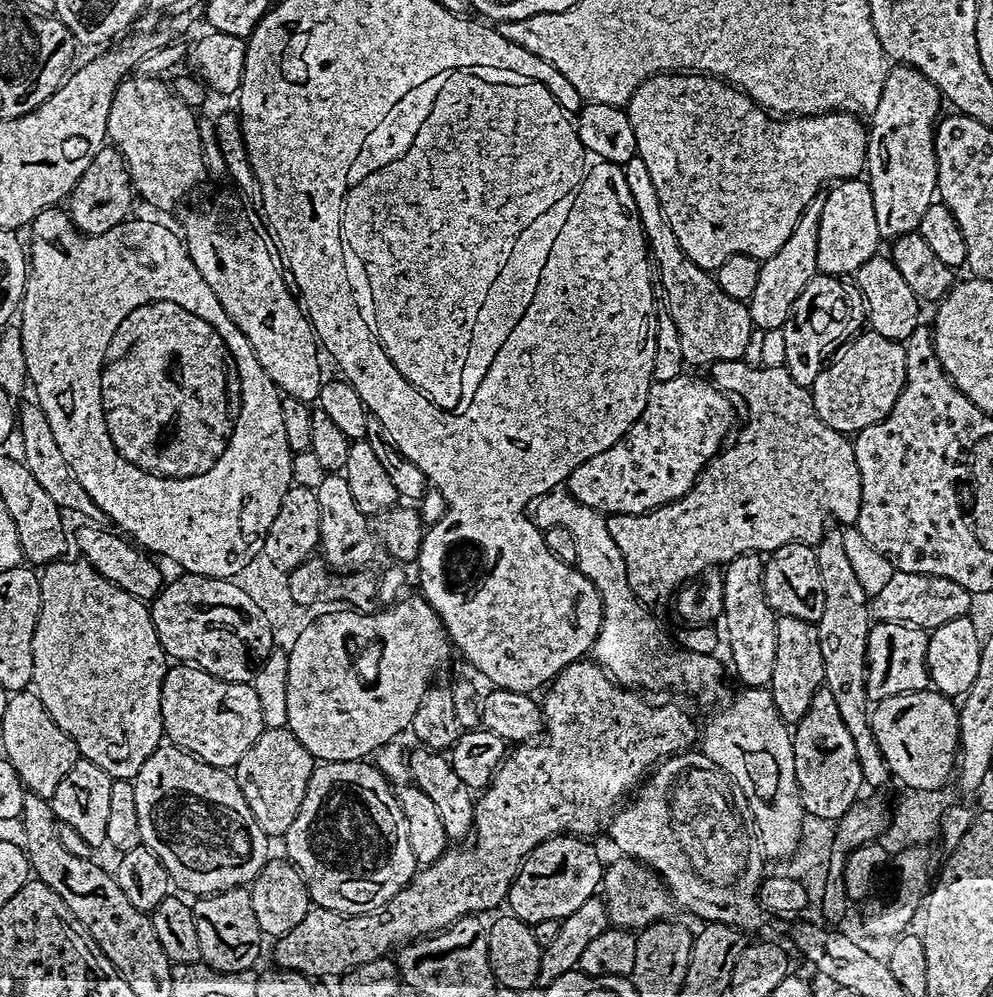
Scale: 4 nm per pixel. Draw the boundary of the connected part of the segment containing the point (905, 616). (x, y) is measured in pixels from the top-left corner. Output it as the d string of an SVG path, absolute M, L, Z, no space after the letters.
M896 570L878 595L871 597L870 604L872 608L876 607L877 621L895 620L897 624L912 624L915 628L931 630L968 616L971 598L972 593L966 590L966 586L958 586L958 582L950 578Z

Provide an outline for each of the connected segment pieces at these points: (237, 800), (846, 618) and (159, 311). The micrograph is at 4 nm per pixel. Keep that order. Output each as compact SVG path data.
M171 742L161 743L160 747L150 754L150 758L146 758L146 762L142 762L142 770L138 770L134 781L134 798L138 805L140 842L150 850L154 850L154 854L160 858L162 866L166 866L169 877L175 883L177 880L186 891L193 892L193 897L212 896L216 892L225 892L231 888L251 885L270 859L270 853L268 853L270 838L264 833L262 826L258 826L254 814L250 814L250 806L246 806L246 798L242 798L242 790L238 786L235 775L227 768L210 766L205 760L198 759L192 753L185 752L183 748L178 748Z
M834 532L825 535L816 546L819 570L822 575L823 593L826 601L822 618L817 620L817 632L822 650L825 687L834 695L838 712L850 736L854 740L859 766L862 767L864 783L867 787L880 786L890 780L891 771L881 754L880 744L874 738L870 715L870 701L865 690L867 676L867 641L869 621L861 620L868 611L868 597L862 584L846 557L844 539Z
M162 302L154 304L143 304L138 308L136 320L130 324L125 321L121 323L126 328L126 332L114 330L114 338L110 340L110 346L104 355L104 370L100 373L100 393L102 394L102 406L104 407L104 420L107 424L224 424L230 418L230 408L228 412L228 380L230 384L230 372L224 369L226 364L226 345L219 332L210 326L198 314L190 314L190 310L182 310L174 302Z

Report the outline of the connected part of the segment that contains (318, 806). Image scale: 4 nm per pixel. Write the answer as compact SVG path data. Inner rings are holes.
M329 760L320 762L313 767L310 774L310 782L306 786L306 798L302 798L302 806L298 810L298 814L294 818L294 822L290 826L290 830L282 838L282 844L286 851L287 859L295 864L300 875L304 878L304 884L308 887L309 901L315 907L325 908L331 912L342 912L346 916L363 916L369 912L377 911L390 902L390 898L394 898L394 894L398 894L400 890L405 888L412 881L412 877L418 871L418 865L414 858L414 850L410 850L410 834L406 830L406 814L402 814L402 806L400 805L400 797L394 791L393 785L388 777L381 774L375 763L363 760Z

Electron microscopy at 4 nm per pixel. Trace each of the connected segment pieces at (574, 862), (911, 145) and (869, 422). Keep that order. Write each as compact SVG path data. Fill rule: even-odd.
M557 834L548 837L520 864L514 882L508 891L506 908L523 924L534 925L547 920L564 921L574 914L586 898L597 895L604 879L605 861L600 861L596 848L585 837L575 834Z
M896 66L889 71L882 98L870 114L866 165L881 237L895 238L917 231L922 214L937 199L936 127L942 116L940 104L938 86L917 68Z
M871 330L861 331L855 339L845 343L839 355L821 370L812 383L810 391L818 418L822 418L822 422L826 422L826 426L830 426L835 432L845 434L855 434L866 426L874 426L885 420L894 402L898 402L898 394L903 390L904 381L908 378L904 350L905 345L901 341L882 338L882 334Z

